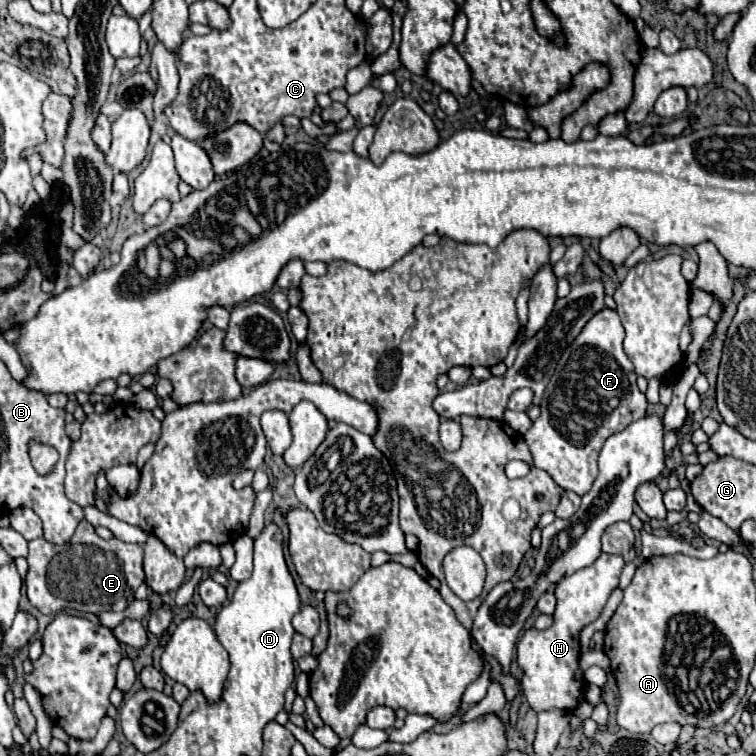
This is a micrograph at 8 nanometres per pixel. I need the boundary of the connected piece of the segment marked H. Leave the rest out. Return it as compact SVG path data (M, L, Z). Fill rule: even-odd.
M600 554L600 558L568 578L556 584L556 610L552 614L554 622L548 630L526 630L518 640L518 666L522 668L522 692L530 708L538 712L546 710L568 710L574 712L586 698L586 682L576 678L580 660L580 632L584 626L594 622L606 606L612 590L618 586L624 560L618 554Z

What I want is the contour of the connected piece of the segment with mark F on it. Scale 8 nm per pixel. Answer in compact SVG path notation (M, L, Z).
M612 308L600 310L600 314L594 314L588 320L588 326L576 336L572 346L564 350L560 356L560 362L556 364L556 370L544 390L542 404L540 404L540 418L532 424L532 428L524 434L526 444L530 446L534 466L540 470L546 470L558 486L564 490L572 490L578 496L584 496L598 474L598 454L602 450L602 444L608 440L608 436L624 430L632 422L646 416L646 396L636 386L636 374L630 358L624 354L622 348L624 342L624 328L620 322L620 316Z

